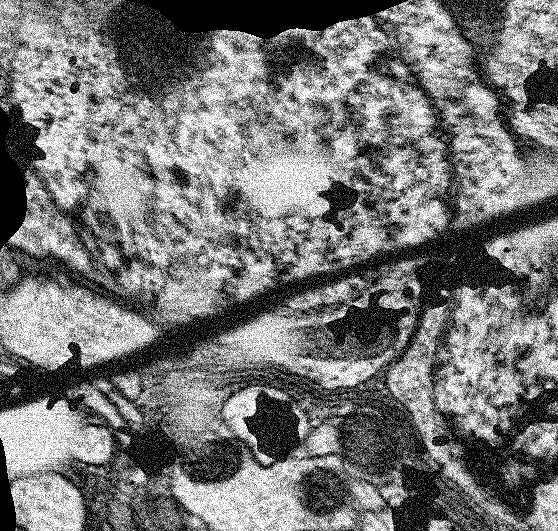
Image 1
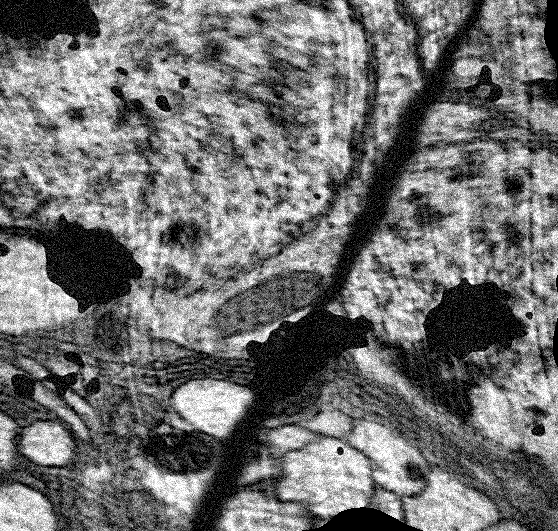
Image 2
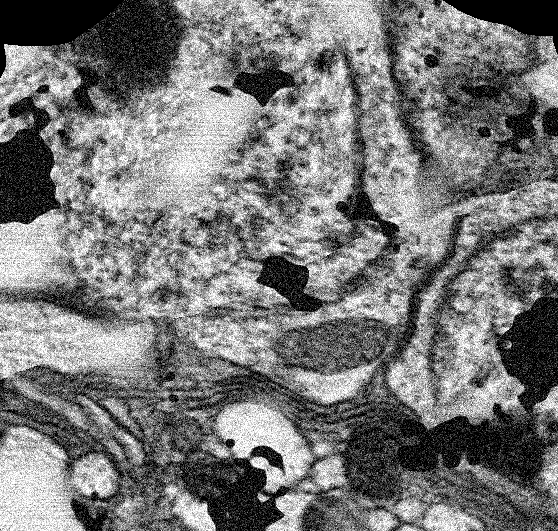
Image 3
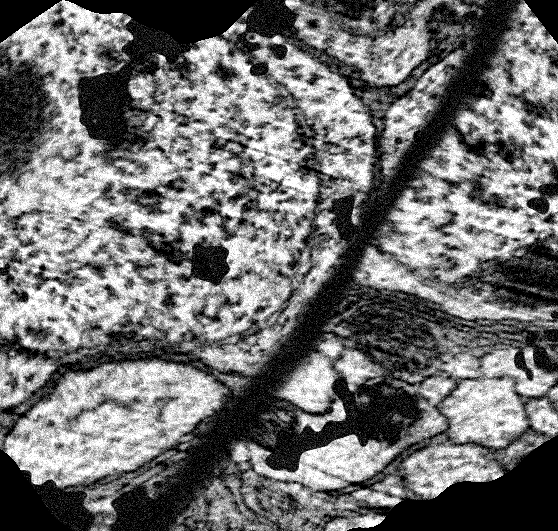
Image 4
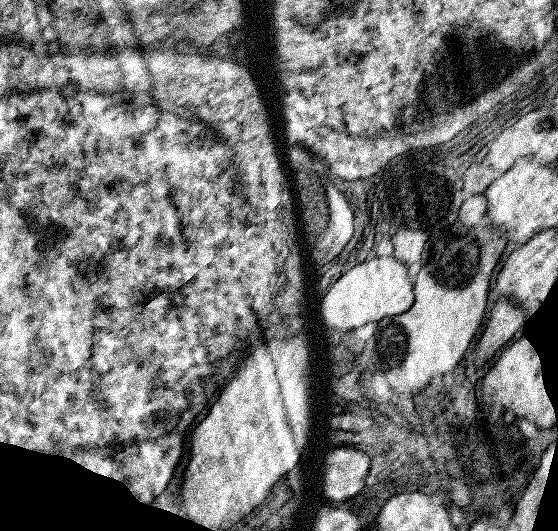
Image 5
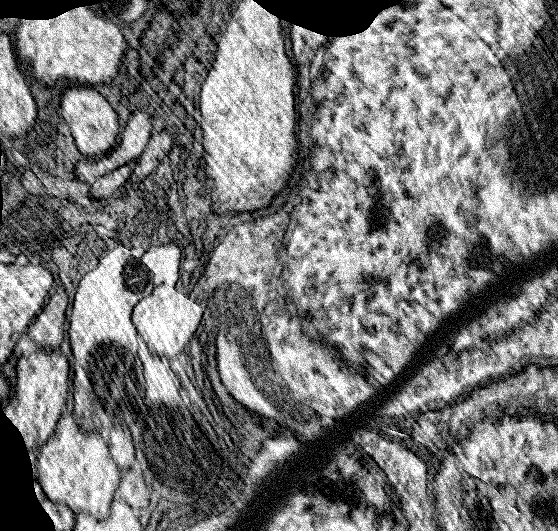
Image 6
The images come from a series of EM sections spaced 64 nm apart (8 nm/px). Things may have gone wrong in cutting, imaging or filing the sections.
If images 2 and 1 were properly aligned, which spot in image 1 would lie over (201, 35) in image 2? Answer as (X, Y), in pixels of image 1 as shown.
(315, 131)

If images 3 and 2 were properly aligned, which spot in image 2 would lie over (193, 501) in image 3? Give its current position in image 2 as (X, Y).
(168, 474)

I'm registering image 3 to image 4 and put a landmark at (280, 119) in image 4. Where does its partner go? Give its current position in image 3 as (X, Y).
(336, 185)

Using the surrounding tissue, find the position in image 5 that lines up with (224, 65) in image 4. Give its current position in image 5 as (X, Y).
(63, 110)

